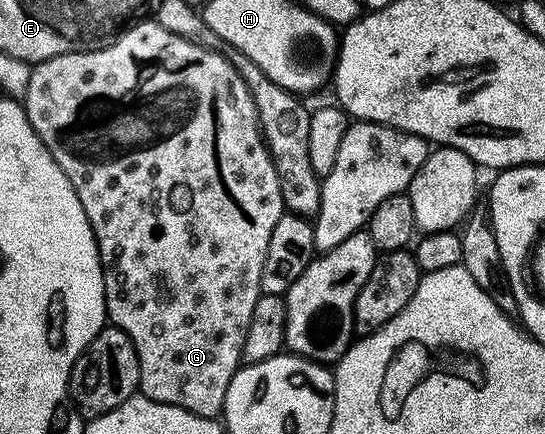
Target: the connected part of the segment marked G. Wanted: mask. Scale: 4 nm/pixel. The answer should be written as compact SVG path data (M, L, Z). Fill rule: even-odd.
M148 18L121 32L104 48L93 52L62 54L35 65L22 103L30 126L46 150L50 150L54 162L58 162L70 186L74 186L74 194L78 194L82 210L86 210L86 218L100 251L104 310L111 327L123 330L134 346L140 371L139 395L159 404L178 406L195 416L219 417L224 411L226 390L242 364L242 346L246 342L250 314L254 314L254 302L258 302L262 295L260 279L262 262L266 262L266 246L270 246L274 225L286 211L282 191L279 190L280 179L264 144L264 135L260 133L260 116L246 82L242 82L238 70L230 66L225 53L194 46L194 42L186 42L186 38L170 34L170 30L162 30L155 19Z

